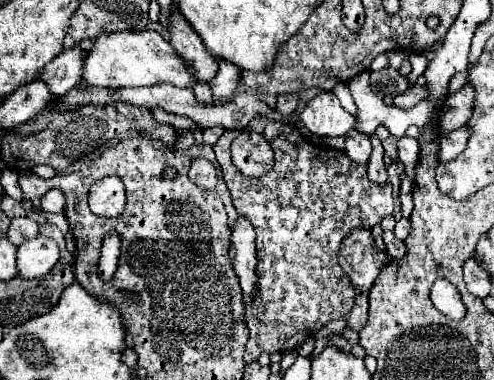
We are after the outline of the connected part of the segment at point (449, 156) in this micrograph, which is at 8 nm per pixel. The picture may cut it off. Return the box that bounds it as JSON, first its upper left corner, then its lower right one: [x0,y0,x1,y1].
[438,127,470,163]

